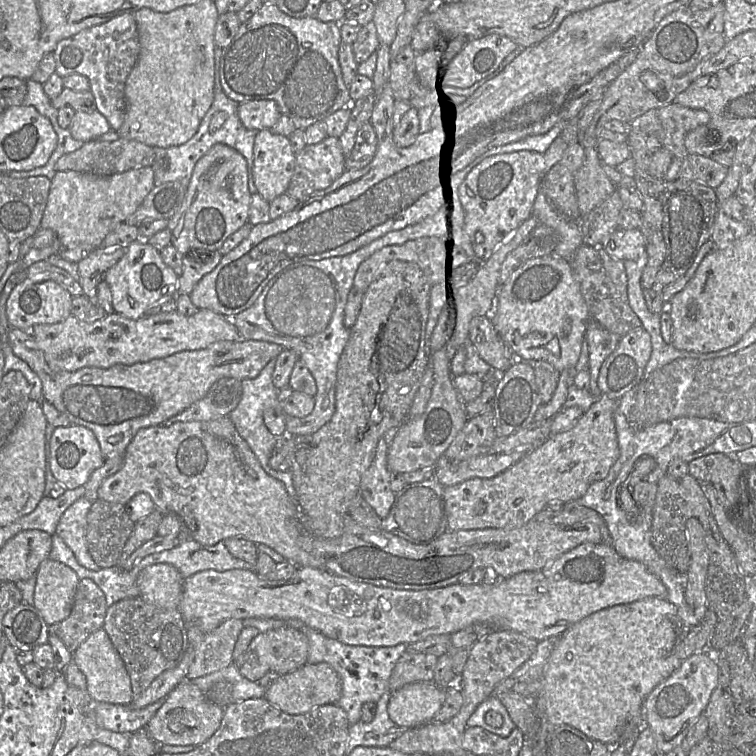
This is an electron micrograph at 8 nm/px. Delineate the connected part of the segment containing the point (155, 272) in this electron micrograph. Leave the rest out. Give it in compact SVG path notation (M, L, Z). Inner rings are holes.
M138 239L127 247L125 255L104 275L111 292L113 312L129 319L139 319L146 312L178 295L179 274L167 266L157 250L146 240Z

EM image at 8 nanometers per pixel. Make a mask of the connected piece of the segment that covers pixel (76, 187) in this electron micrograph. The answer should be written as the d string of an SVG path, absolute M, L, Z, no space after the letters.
M151 166L131 169L114 175L64 170L55 173L40 228L51 229L60 248L81 248L93 251L101 247L106 235L144 201L155 186Z

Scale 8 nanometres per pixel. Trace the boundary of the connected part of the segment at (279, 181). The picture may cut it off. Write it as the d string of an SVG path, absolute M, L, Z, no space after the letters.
M270 129L257 131L253 147L253 180L257 192L268 202L286 193L294 172L295 156L289 137L273 133Z

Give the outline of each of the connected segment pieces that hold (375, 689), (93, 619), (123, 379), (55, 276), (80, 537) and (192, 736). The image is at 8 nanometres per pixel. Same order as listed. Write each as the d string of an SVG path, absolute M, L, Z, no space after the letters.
M247 618L243 620L244 627L256 627L259 632L266 632L285 625L299 628L307 636L309 642L307 664L327 663L338 673L342 683L342 693L340 699L335 704L345 711L349 725L353 725L361 720L361 708L365 703L372 702L376 704L379 698L388 691L391 672L406 649L404 644L390 647L343 644L294 619Z
M81 579L70 615L57 624L49 625L49 633L58 636L73 654L92 633L103 628L107 609L105 594L98 585L92 579Z
M11 327L7 339L14 354L25 361L41 379L43 401L55 406L69 419L71 424L82 425L90 429L95 434L105 458L124 454L129 443L140 429L161 425L169 418L189 408L202 399L217 380L224 377L237 378L242 381L255 378L270 360L276 359L285 350L276 343L240 338L238 340L218 341L203 349L182 351L148 362L132 365L117 364L109 368L85 367L68 372L55 371L49 367L43 351L30 331Z
M47 261L34 263L27 269L20 271L18 277L18 283L24 281L39 283L48 280L64 286L73 297L84 295L84 291L77 280L64 269L54 266Z
M85 496L76 500L61 516L56 534L72 550L76 560L92 562L86 540L87 515L92 502Z
M185 679L164 698L162 706L147 723L145 730L159 745L197 746L213 736L223 714L223 708L211 703L191 680Z

